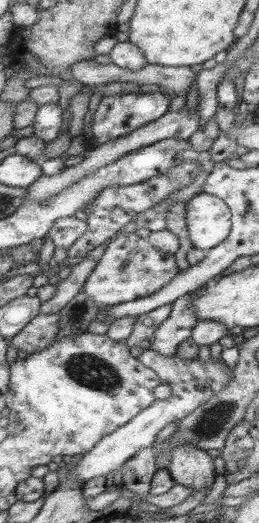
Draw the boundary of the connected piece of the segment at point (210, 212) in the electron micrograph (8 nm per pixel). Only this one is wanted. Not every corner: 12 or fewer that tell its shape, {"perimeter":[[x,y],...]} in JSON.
{"perimeter":[[194,194],[185,203],[193,248],[227,237],[230,210],[220,197]]}

